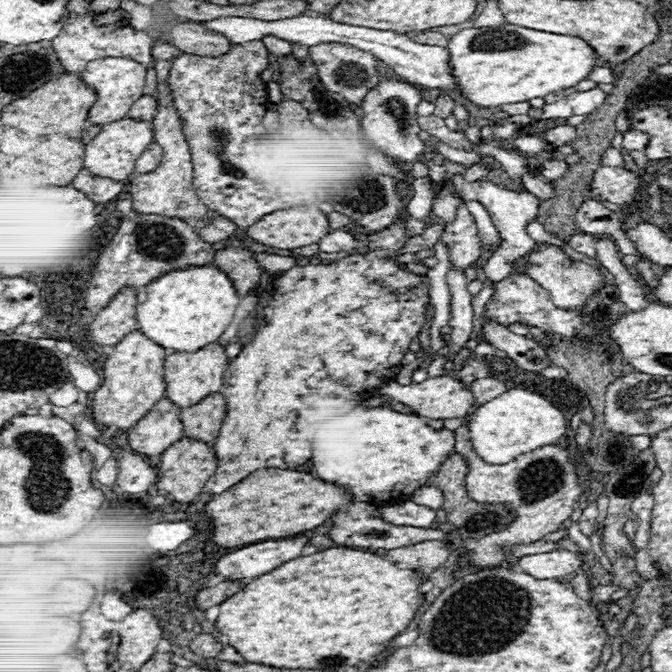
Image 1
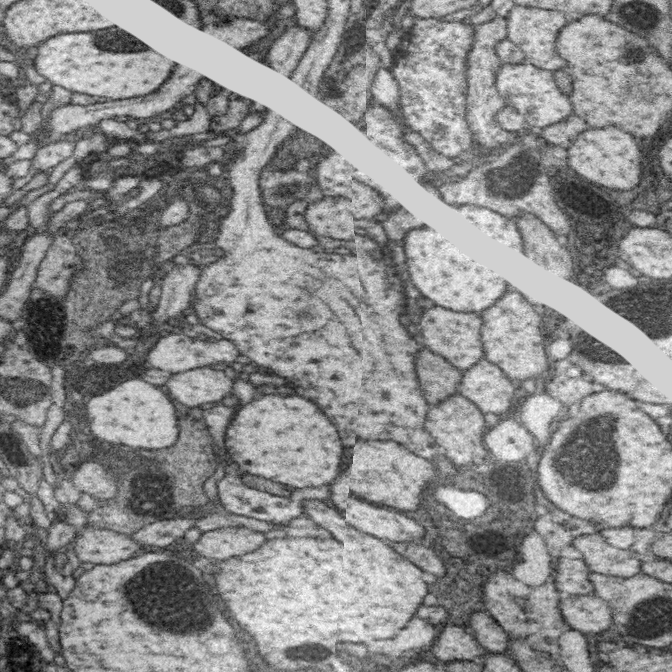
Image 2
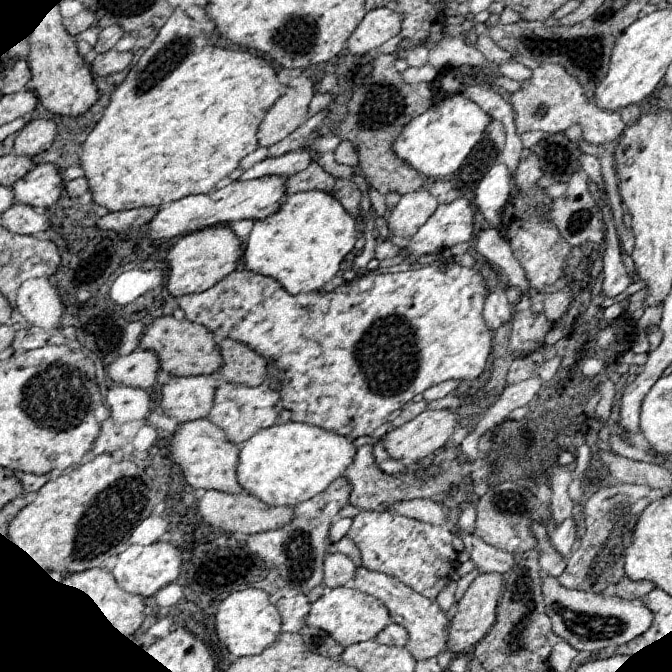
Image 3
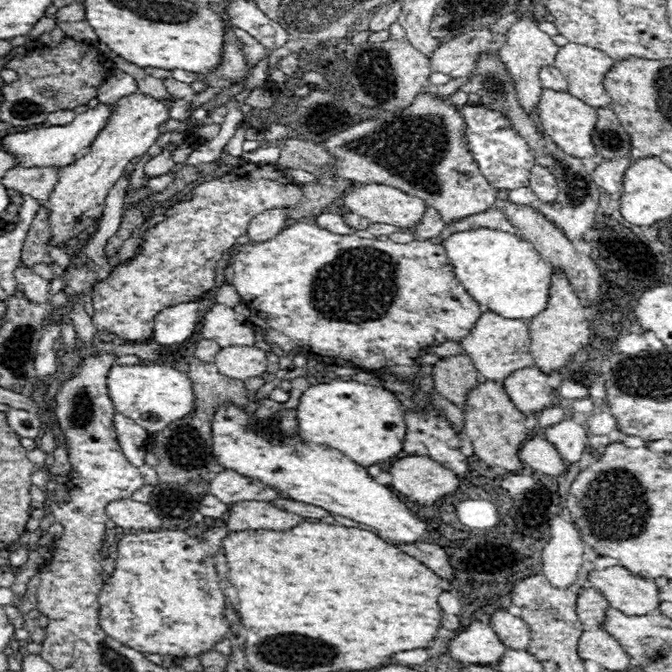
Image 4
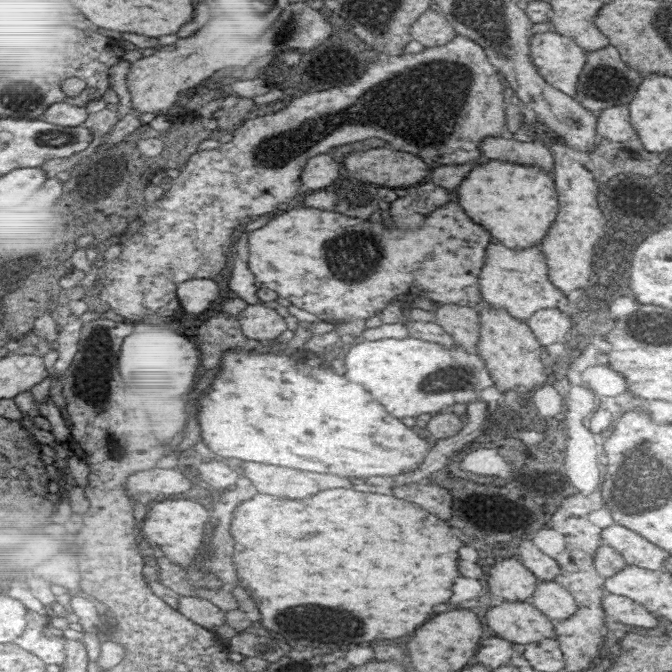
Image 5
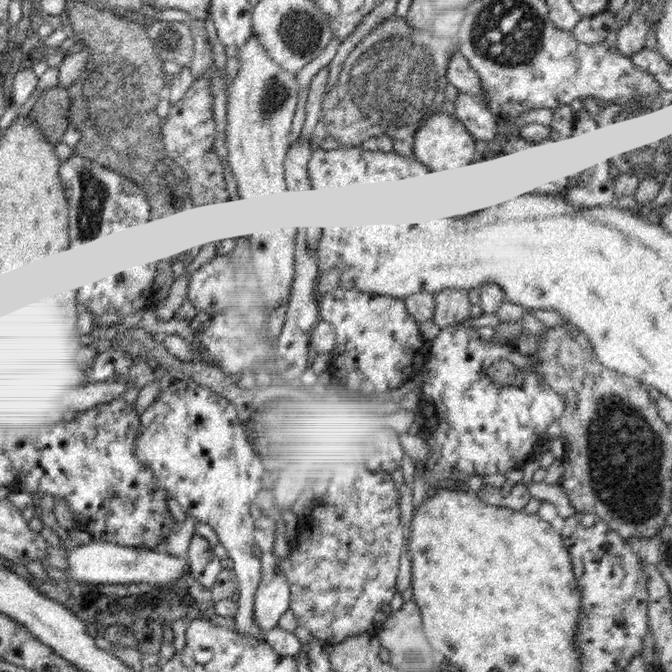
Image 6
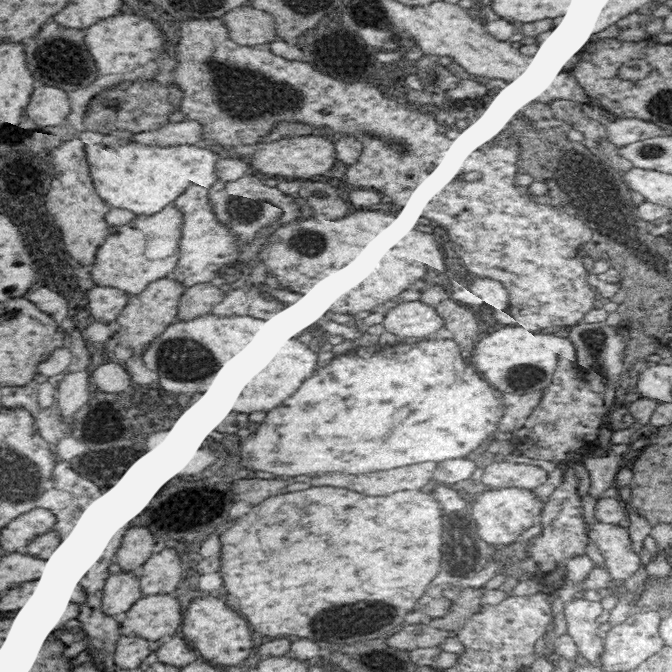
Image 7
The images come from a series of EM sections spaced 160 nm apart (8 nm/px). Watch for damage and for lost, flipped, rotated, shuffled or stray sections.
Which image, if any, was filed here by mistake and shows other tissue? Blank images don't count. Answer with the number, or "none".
6

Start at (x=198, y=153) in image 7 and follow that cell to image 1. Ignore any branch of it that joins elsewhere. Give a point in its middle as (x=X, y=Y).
(x=183, y=310)

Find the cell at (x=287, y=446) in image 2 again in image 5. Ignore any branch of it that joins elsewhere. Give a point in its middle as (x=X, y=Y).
(x=411, y=377)

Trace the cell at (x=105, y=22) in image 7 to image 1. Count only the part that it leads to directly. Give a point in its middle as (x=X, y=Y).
(x=112, y=154)

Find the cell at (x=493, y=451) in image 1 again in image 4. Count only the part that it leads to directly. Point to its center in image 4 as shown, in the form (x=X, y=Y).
(x=155, y=397)

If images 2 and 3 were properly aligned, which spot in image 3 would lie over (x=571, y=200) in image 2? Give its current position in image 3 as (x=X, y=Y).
(x=235, y=557)

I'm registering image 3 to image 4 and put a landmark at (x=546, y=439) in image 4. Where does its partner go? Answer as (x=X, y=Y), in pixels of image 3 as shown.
(x=151, y=386)

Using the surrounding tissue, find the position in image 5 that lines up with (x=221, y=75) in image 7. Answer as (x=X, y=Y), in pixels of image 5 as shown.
(x=452, y=78)

